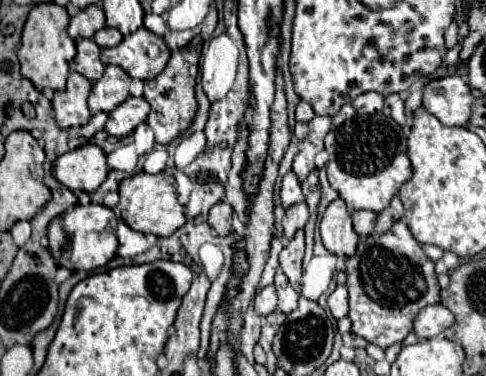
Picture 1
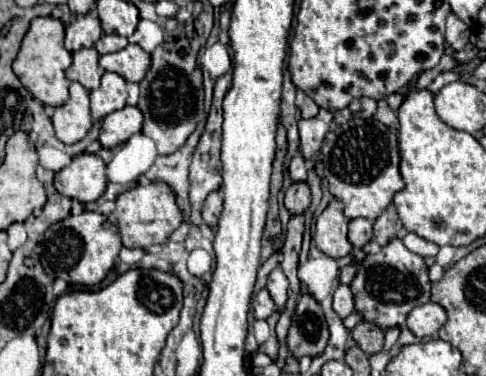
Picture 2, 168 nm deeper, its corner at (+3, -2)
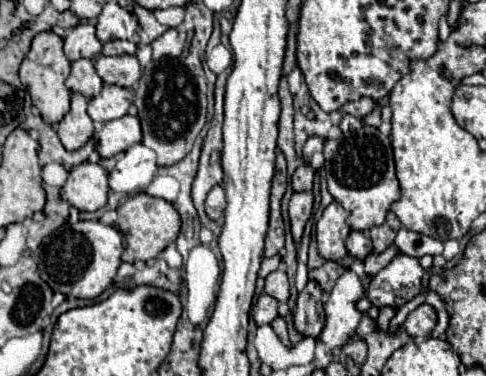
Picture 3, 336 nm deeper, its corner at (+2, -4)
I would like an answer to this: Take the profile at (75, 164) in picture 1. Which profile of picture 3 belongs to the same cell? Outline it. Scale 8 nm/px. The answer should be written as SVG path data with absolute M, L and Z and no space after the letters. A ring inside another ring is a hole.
M84 162L70 170L66 184L62 186L62 198L78 210L94 212L106 204L108 172L100 164Z

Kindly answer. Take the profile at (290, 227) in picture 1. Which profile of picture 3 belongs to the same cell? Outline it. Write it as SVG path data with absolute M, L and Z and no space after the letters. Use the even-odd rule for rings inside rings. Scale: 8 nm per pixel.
M300 164L292 176L292 188L296 192L312 190L312 180L314 180L314 170L308 164Z

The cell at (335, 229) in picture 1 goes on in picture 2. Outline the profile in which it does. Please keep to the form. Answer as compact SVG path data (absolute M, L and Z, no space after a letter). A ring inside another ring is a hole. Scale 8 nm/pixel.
M333 200L317 218L315 246L331 258L347 256L353 250L351 242L347 240L347 224L349 218L343 214L343 202Z

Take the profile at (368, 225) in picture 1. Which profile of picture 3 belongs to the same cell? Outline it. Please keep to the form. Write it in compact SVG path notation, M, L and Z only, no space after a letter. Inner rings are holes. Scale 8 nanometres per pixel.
M352 230L346 238L346 250L350 256L356 256L360 260L364 260L370 252L372 252L372 244L370 244L370 236L366 232L356 232Z

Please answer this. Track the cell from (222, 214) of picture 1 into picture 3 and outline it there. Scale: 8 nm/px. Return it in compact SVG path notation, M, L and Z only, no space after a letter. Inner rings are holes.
M214 186L210 192L208 192L208 198L206 198L206 214L220 222L222 216L224 216L224 208L226 208L226 194L224 194L224 186Z

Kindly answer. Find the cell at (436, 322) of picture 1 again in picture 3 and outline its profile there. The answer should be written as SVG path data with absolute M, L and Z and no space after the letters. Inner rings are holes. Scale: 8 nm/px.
M420 304L416 310L408 314L404 322L404 330L412 338L428 338L434 326L436 326L436 312L430 304Z

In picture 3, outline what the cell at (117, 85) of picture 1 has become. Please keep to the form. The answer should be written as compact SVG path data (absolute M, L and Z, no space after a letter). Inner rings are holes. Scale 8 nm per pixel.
M104 86L102 92L88 102L88 116L94 122L108 122L116 120L128 114L128 108L132 104L132 90L122 86Z

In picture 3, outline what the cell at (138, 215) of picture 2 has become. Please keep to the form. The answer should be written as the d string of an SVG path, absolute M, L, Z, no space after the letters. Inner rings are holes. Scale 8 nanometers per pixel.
M134 194L124 202L120 202L116 228L124 234L126 240L126 250L122 254L122 260L130 264L136 260L148 262L154 260L170 242L176 240L180 232L180 216L176 208L162 198L152 198L148 194Z

